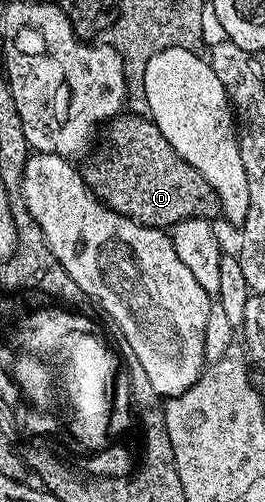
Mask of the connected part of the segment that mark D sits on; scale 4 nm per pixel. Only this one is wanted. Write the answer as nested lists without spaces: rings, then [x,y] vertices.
[[[124,111],[118,117],[108,121],[97,148],[83,163],[81,172],[87,186],[110,209],[133,219],[138,225],[167,231],[177,222],[190,217],[215,219],[215,216],[218,218],[223,212],[223,205],[219,202],[217,191],[209,183],[209,179],[205,179],[205,175],[197,171],[197,167],[193,167],[188,161],[181,159],[177,151],[173,151],[169,139],[161,135],[161,131],[155,126],[150,116]]]

